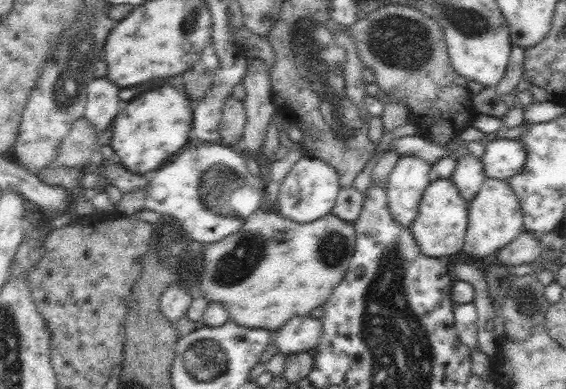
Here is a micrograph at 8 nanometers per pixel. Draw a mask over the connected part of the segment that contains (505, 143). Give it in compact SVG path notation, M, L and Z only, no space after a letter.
M498 138L485 145L482 156L487 178L509 180L521 172L526 161L526 150L520 139Z

